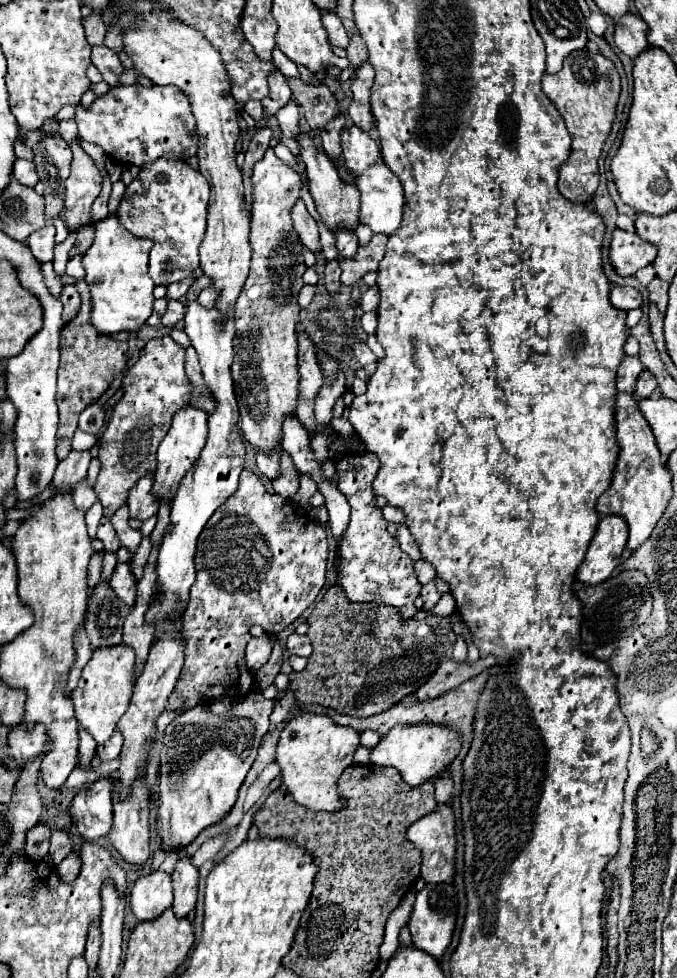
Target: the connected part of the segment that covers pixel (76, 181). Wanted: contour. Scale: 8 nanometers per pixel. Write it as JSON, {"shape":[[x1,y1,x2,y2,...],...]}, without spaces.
{"shape":[[74,139,70,147,74,159,70,167,70,177,66,179,66,211,62,215,68,229,76,229,92,223,90,207,100,193,102,177,92,157,80,147,80,139]]}

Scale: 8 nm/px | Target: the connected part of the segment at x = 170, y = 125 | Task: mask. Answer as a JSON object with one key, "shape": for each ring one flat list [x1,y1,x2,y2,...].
{"shape":[[116,85,108,93,96,97,90,107,76,105,78,137,102,147,110,157,136,167,150,163,162,155,172,155,182,161,196,155,194,115,188,97,172,85,142,87,142,85]]}

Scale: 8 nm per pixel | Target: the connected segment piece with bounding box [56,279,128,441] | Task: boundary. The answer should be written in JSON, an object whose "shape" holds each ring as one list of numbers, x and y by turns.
{"shape":[[76,279,74,287,80,293,82,305,80,311,72,321,68,321,60,335,60,369,58,369,58,409,60,409,60,425,56,439,72,439,74,431,78,427,78,415,94,401,98,399,114,381,116,375,120,375,128,361,128,343,116,341,112,337,100,335,90,325,90,291,84,279]]}

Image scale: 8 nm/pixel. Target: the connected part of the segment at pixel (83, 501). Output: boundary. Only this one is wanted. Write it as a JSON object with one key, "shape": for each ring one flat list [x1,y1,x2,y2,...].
{"shape":[[84,481,84,483,80,483,80,485,74,489,72,497,74,497,74,503,76,503,76,507,78,507,80,511,90,509,90,505,96,501,96,493,88,487,88,483,86,483,86,481]]}

